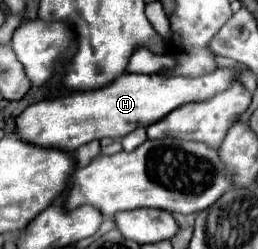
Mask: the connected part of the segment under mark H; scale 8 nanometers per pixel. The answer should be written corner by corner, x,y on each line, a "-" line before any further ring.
226,67
204,77
162,77
158,73
156,75
126,73
124,77
118,77
112,85
106,85
104,89
44,99
26,107
16,117
16,137
30,145
38,145
44,149
62,149
66,153
72,153
88,141
102,137
120,139
130,131
134,131
136,127
156,123
178,105
204,101
228,89
228,85
236,79
238,71

